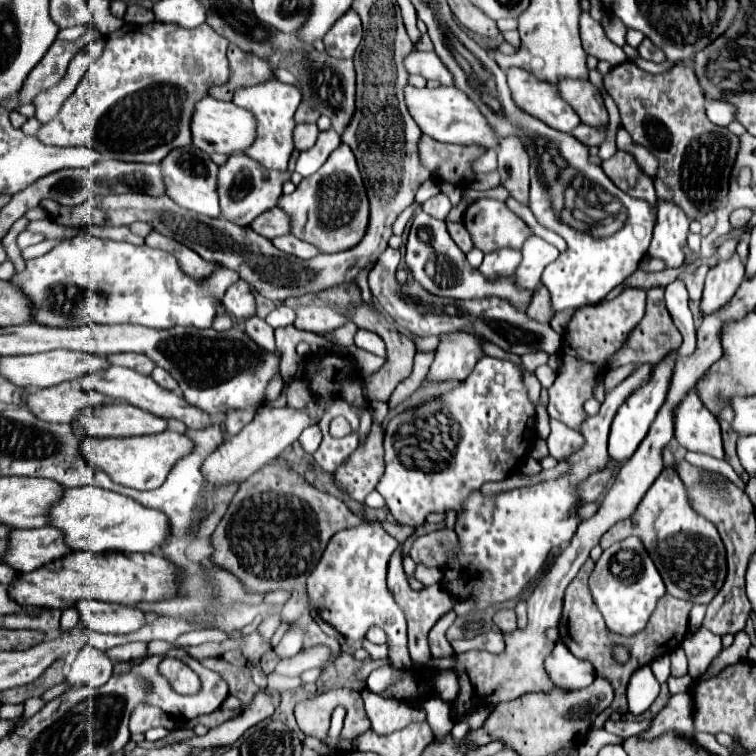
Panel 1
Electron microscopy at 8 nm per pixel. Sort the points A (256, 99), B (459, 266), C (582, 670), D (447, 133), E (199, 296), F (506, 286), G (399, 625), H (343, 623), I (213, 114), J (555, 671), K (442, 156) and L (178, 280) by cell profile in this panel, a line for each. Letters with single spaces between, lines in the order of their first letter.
A
B F
C J
D
E L
G H
I
K

